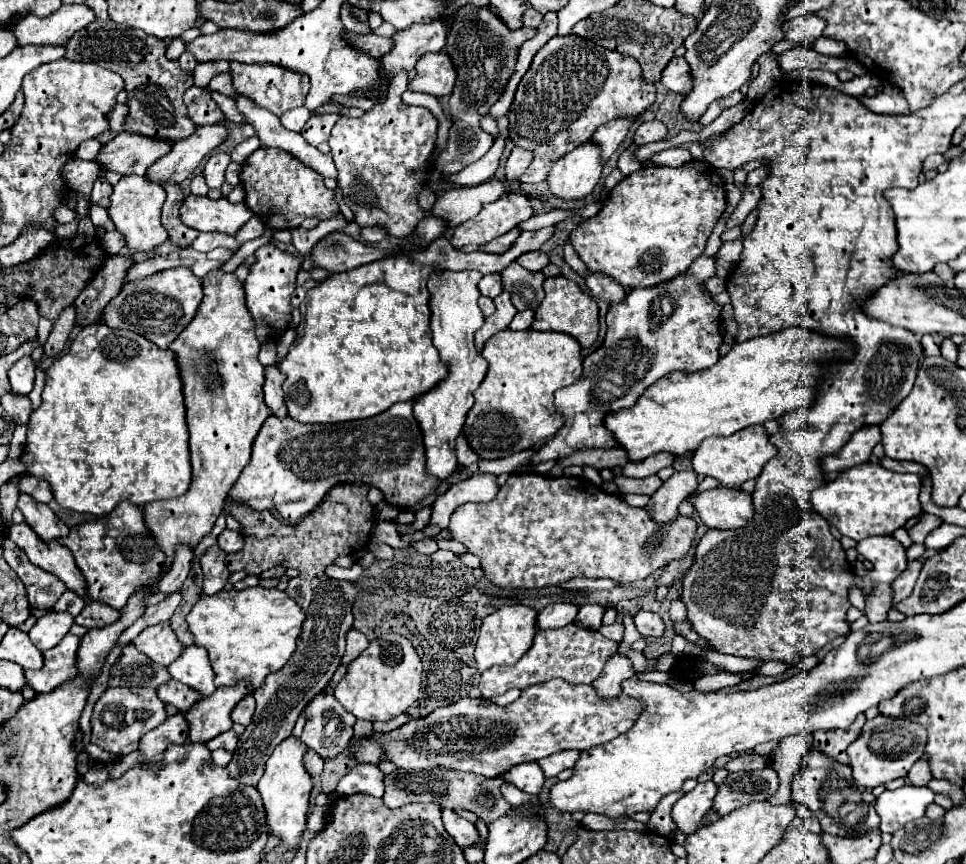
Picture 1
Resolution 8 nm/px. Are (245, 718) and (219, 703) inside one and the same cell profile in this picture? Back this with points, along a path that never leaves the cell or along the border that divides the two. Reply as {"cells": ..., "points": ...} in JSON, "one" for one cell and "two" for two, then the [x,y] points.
{"cells":"two","points":[[234,722],[230,718],[233,709],[235,709],[235,707],[239,704],[239,701],[243,700],[243,697],[246,697],[248,694],[251,693]]}

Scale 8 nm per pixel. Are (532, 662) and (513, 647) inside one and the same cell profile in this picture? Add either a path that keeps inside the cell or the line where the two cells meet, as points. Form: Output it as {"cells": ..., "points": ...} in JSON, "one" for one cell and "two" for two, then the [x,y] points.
{"cells":"two","points":[[480,674],[494,666],[516,665],[517,661],[520,661],[521,657],[524,657],[525,653],[531,648],[538,630]]}

